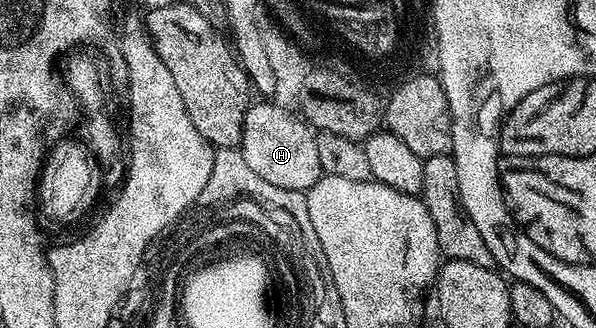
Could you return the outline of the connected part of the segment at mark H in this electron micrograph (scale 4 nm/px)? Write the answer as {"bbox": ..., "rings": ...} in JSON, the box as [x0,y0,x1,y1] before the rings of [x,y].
{"bbox":[238,101,322,192],"rings":[[[269,101],[259,102],[249,106],[244,118],[238,149],[244,154],[246,165],[250,165],[258,177],[270,181],[270,185],[278,185],[278,189],[308,192],[322,174],[318,165],[317,132],[291,110]]]}

